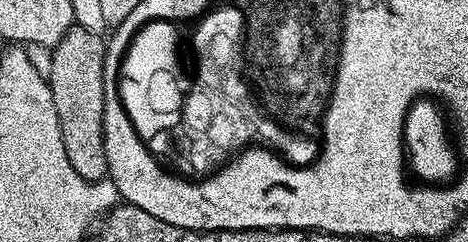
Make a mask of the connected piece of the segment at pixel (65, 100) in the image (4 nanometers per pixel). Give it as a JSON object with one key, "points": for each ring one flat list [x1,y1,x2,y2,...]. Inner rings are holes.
{"points":[[74,23,62,36,62,40,51,49,51,72,47,77,51,98,55,98,55,114,59,114,59,130,63,134,63,150,67,150,67,158,71,166,75,166,75,174,84,180,95,182,106,179,107,150,103,142,103,66,107,63,107,44,100,35,91,30,83,30,83,26]]}

